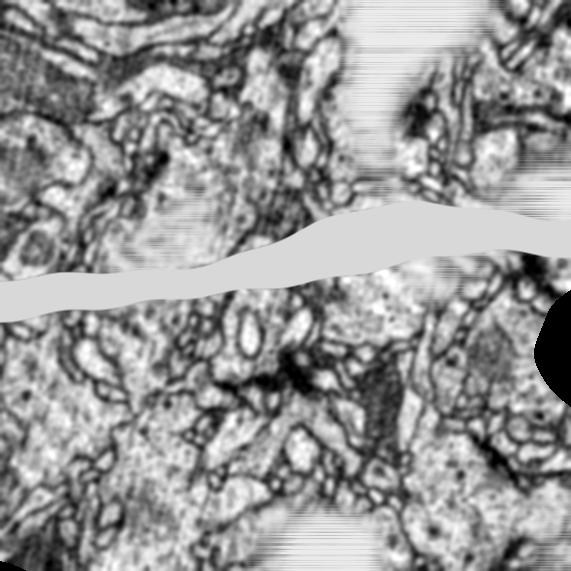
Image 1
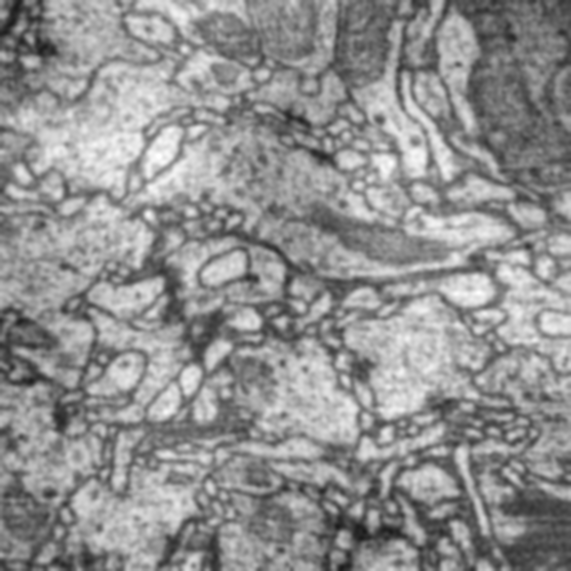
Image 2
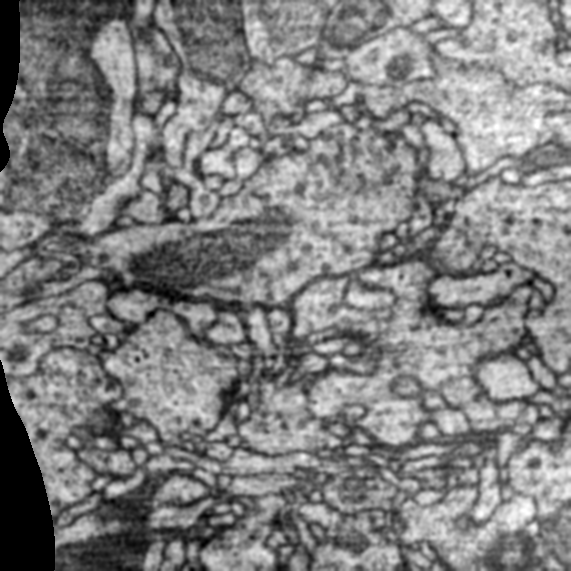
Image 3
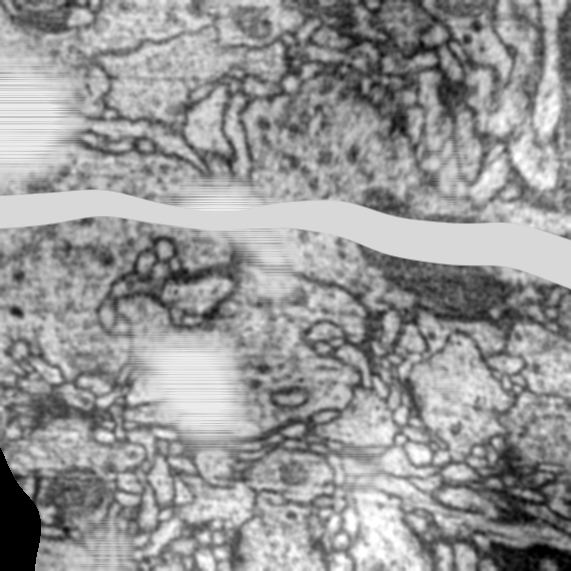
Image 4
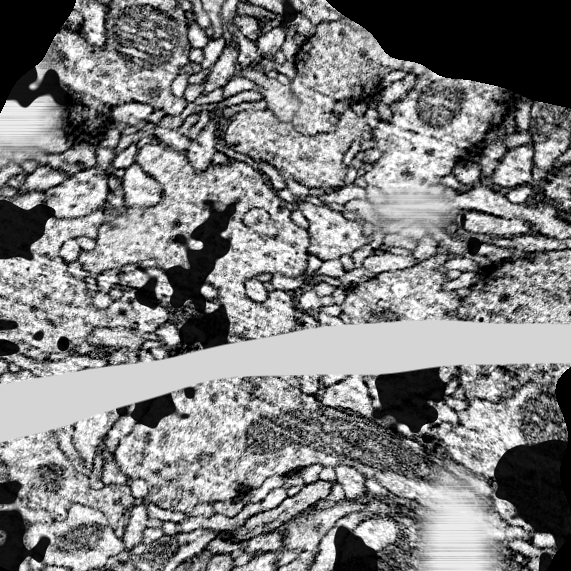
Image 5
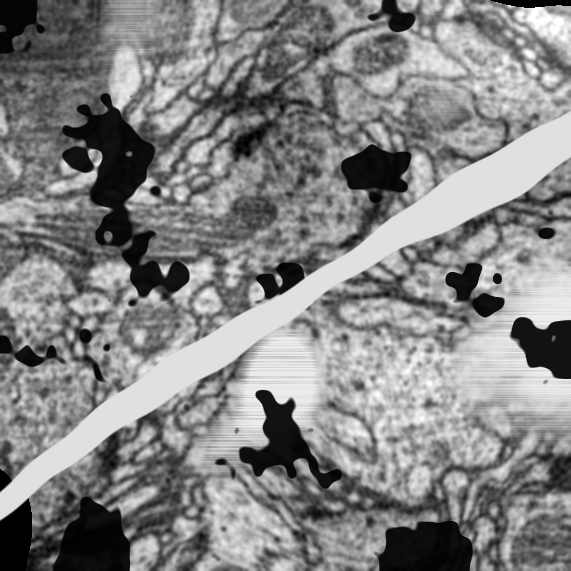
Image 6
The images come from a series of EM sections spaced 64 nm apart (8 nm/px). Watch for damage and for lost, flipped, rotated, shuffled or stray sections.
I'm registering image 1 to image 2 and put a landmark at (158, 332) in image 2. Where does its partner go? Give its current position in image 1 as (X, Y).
(280, 408)

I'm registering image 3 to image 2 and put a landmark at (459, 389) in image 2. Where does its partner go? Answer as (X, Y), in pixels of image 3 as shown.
(131, 402)

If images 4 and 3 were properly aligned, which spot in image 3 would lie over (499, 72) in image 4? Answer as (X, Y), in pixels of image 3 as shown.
(177, 131)

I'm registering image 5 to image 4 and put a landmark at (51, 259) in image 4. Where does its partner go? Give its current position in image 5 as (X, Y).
(5, 275)

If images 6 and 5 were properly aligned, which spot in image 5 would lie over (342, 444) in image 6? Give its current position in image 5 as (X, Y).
(273, 223)

